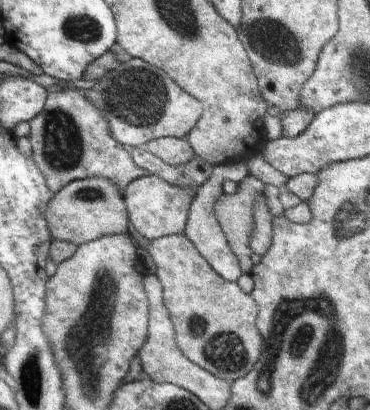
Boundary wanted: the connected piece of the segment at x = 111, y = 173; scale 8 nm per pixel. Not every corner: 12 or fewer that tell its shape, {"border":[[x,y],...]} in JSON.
{"border":[[49,92],[30,121],[49,189],[103,178],[121,192],[137,167],[81,92]]}

